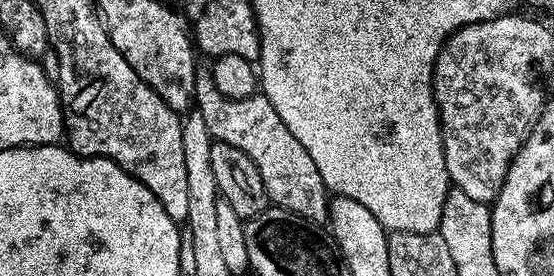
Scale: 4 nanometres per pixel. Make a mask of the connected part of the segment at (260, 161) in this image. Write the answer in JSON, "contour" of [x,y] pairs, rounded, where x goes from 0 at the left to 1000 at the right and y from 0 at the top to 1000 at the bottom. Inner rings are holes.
{"contour":[[[361,243],[352,264],[350,402],[370,428],[370,457],[377,457],[377,486],[388,507],[413,514],[413,529],[428,529],[464,601],[464,630],[471,630],[475,681],[482,692],[484,728],[498,754],[536,775],[560,812],[588,815],[594,797],[594,699],[565,572],[558,572],[558,543],[522,486],[514,442],[493,377],[473,341],[449,355],[413,355],[392,326],[381,279],[379,243]]]}

